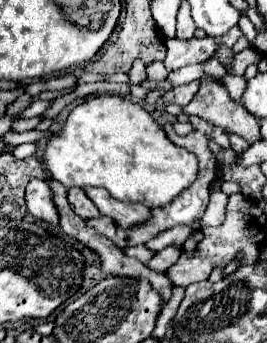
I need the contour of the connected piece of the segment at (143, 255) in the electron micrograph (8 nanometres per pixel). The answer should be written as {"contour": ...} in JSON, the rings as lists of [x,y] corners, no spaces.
{"contour":[[[126,247],[126,249],[122,249],[126,255],[130,255],[130,257],[136,257],[138,261],[142,261],[142,263],[146,263],[154,253],[152,251],[148,251],[146,247]]]}

